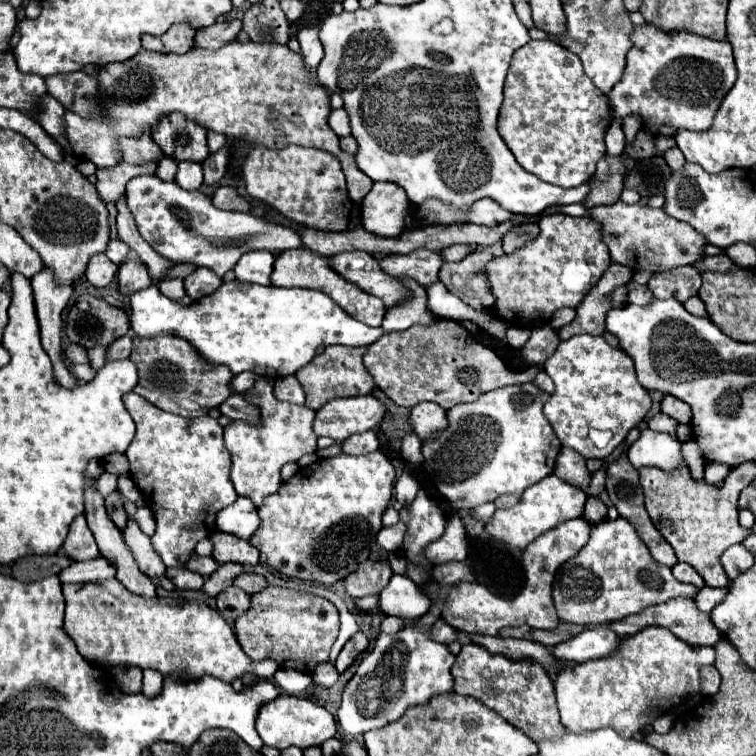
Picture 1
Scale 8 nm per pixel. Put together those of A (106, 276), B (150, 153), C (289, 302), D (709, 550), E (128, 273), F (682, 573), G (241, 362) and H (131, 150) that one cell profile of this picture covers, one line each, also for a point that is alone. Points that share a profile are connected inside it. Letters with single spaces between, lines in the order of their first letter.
A
B H
C G
D
E
F

